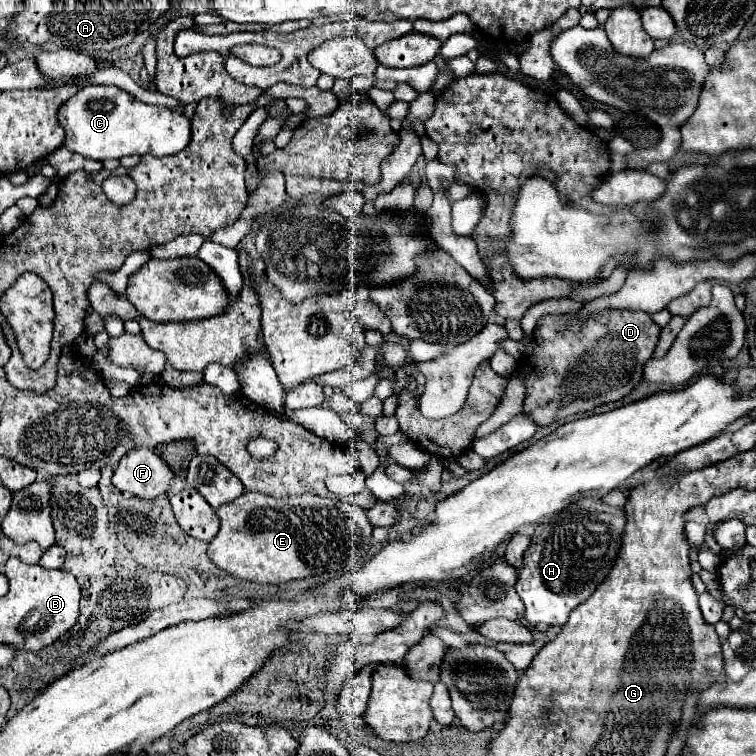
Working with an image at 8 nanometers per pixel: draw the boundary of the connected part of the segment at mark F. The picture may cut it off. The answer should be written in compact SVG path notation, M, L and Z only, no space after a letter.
M140 448L126 452L118 462L112 484L120 492L130 492L144 500L154 500L156 496L164 496L174 472L166 466L166 462L154 454L154 450Z

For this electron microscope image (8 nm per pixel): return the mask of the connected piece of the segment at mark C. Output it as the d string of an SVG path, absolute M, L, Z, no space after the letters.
M84 86L58 110L58 122L66 132L64 148L92 160L110 160L130 154L168 156L184 150L190 142L190 120L164 106L144 104L114 86Z

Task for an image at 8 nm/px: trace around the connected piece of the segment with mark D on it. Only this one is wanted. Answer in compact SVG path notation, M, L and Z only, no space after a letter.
M604 310L584 322L576 322L566 314L542 316L534 330L536 348L532 358L528 358L528 366L524 370L528 382L528 396L524 402L526 412L534 418L536 424L546 426L556 420L584 414L594 410L596 406L624 398L636 384L640 384L642 368L646 360L652 358L658 336L660 326L650 318L650 314L640 310Z

